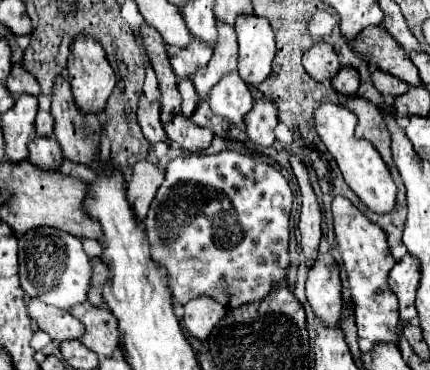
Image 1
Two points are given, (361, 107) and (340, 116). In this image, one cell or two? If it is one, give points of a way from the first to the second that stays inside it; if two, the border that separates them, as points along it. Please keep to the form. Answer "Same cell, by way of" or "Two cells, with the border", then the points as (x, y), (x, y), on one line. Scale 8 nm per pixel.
Two cells, with the border (345, 106), (357, 116), (356, 136), (368, 139), (375, 146), (375, 149), (379, 151), (383, 161), (390, 166)

